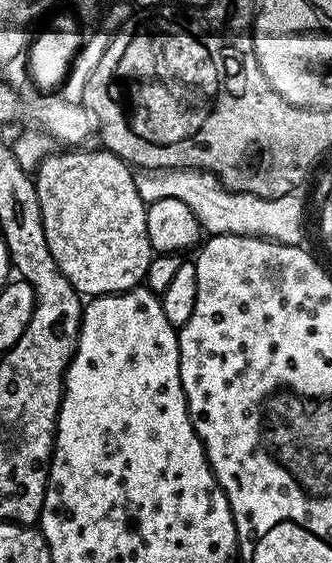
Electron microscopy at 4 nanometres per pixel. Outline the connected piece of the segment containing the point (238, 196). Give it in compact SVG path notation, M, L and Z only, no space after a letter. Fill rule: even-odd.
M170 167L167 170L144 171L135 174L137 191L144 203L173 197L183 201L198 218L200 228L208 235L258 236L281 244L298 246L303 237L303 203L292 193L279 198L263 199L255 194L228 190L220 179L208 171L189 167Z

